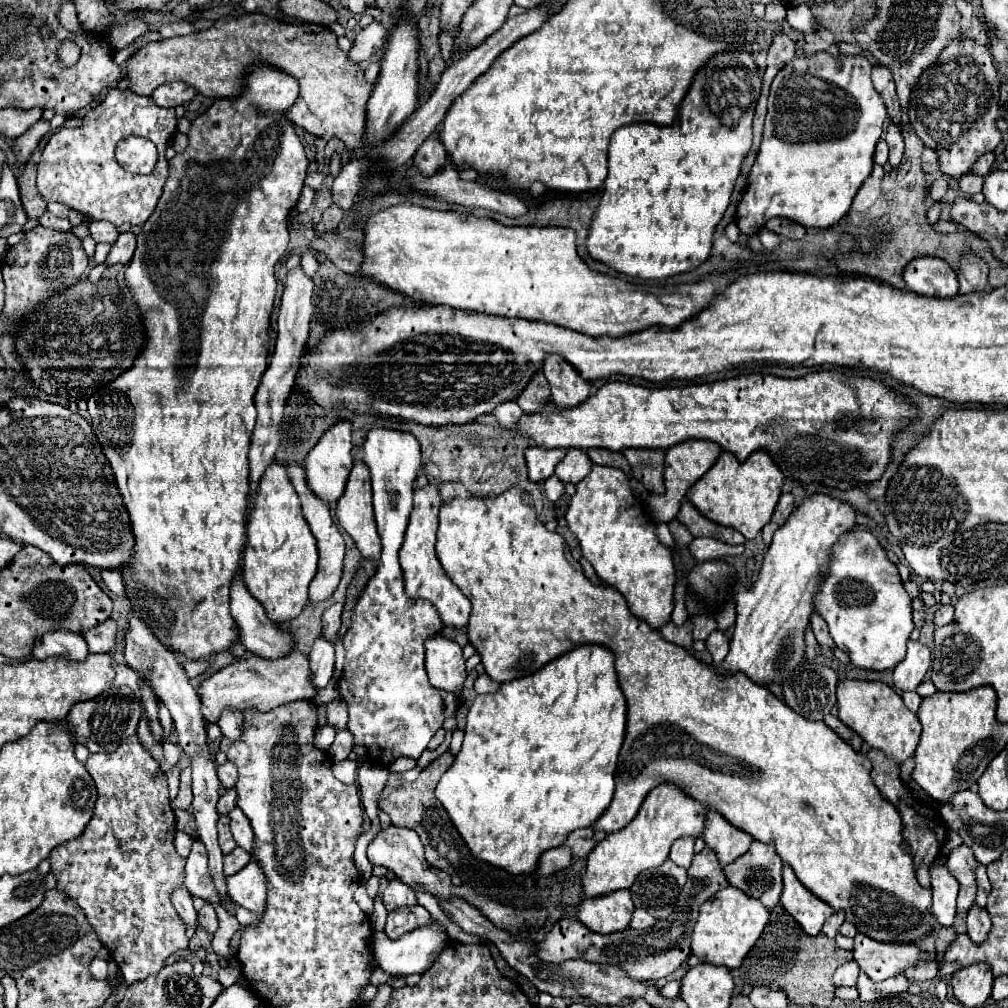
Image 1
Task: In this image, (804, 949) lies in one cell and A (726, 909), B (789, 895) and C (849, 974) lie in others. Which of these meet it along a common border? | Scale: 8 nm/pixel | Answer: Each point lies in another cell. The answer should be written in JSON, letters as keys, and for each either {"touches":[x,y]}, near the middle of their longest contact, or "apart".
{"A":{"touches":[757,941]},"B":{"touches":[797,922]},"C":{"touches":[835,971]}}

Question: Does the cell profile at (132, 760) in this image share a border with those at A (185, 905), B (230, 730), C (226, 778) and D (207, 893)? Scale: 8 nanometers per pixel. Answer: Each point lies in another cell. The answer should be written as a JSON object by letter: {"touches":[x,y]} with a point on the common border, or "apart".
{"A":{"touches":[175,907]},"B":"apart","C":"apart","D":{"touches":[184,871]}}

